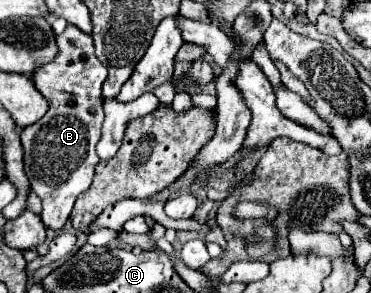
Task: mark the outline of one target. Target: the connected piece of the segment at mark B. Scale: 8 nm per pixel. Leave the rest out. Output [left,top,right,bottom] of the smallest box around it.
[20,25,106,233]

